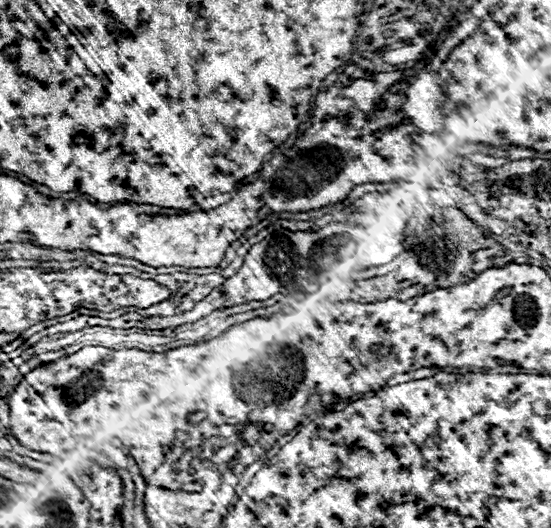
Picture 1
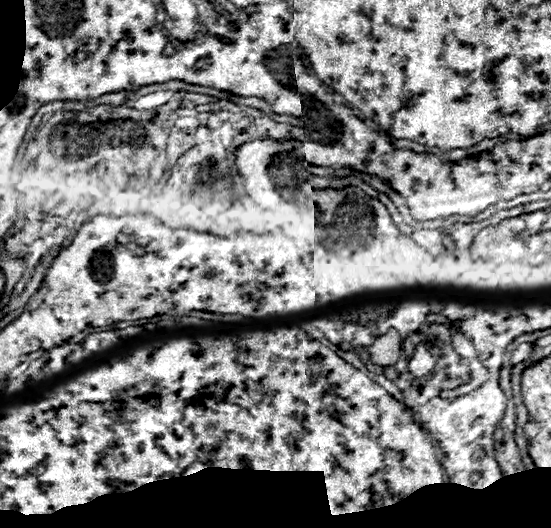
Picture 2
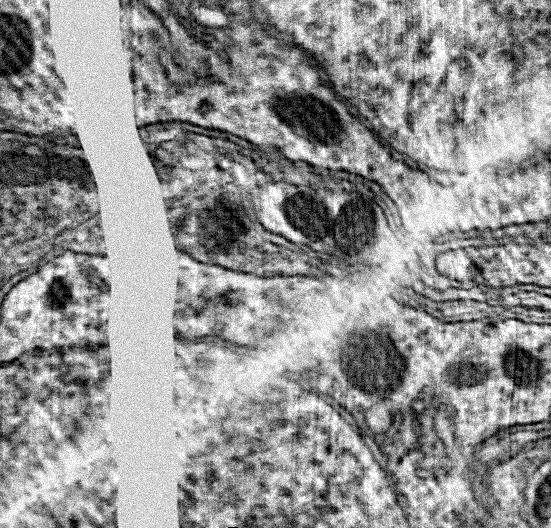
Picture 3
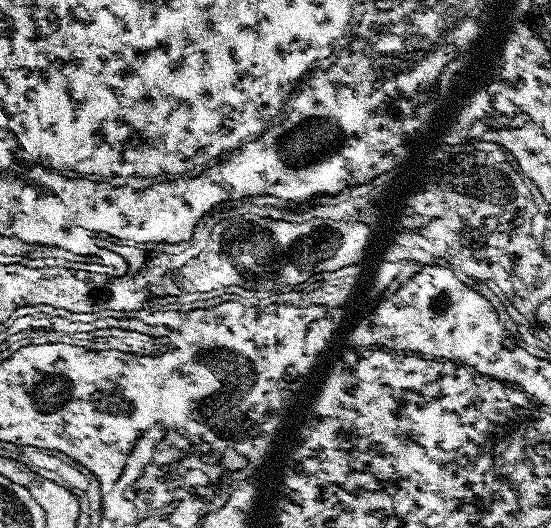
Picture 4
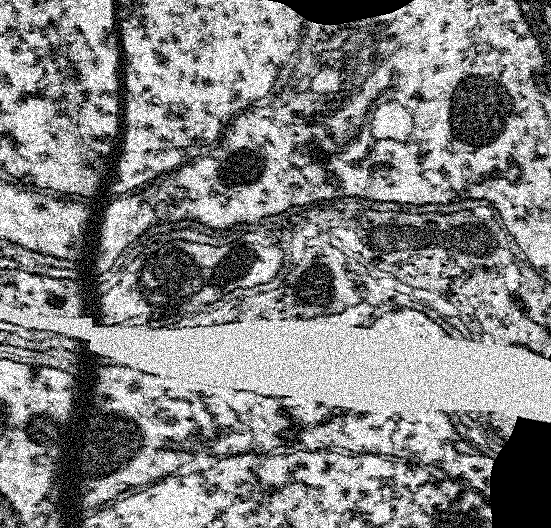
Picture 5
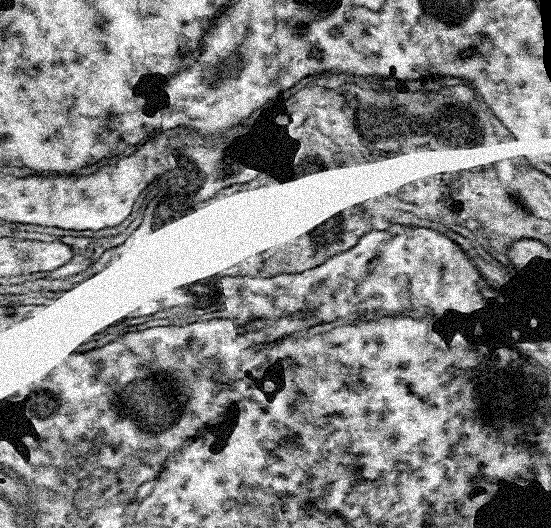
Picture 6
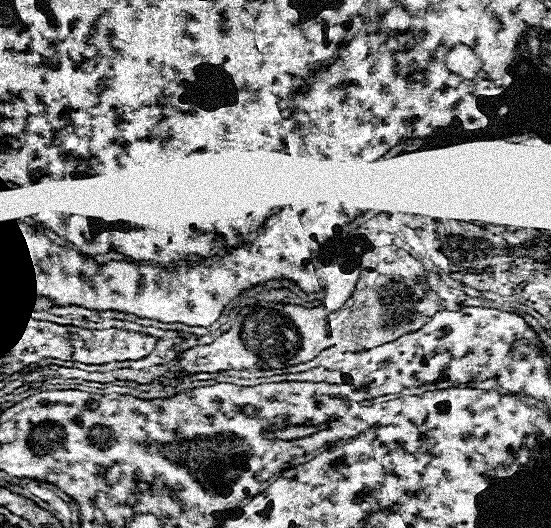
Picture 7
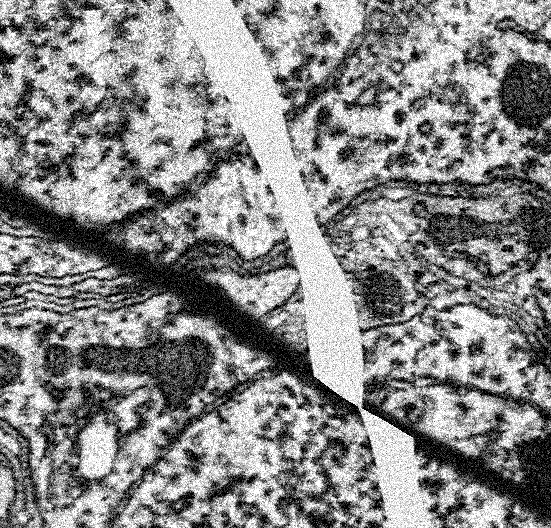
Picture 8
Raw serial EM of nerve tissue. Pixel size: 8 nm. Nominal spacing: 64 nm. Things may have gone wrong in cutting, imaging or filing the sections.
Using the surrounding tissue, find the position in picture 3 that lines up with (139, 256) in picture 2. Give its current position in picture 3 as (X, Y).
(95, 288)

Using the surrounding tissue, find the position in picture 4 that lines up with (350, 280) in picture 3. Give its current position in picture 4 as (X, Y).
(268, 303)

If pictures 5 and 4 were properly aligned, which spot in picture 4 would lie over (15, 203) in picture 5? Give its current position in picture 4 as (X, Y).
(57, 216)

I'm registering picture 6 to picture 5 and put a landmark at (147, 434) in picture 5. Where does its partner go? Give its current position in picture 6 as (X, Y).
(203, 378)

